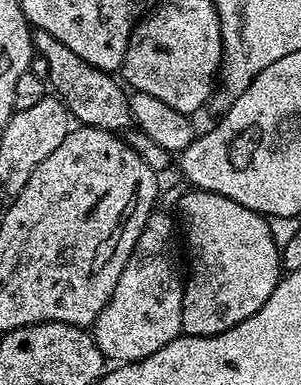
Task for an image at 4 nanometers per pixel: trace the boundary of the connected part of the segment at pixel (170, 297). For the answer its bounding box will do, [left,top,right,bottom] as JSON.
[92,209,184,364]

